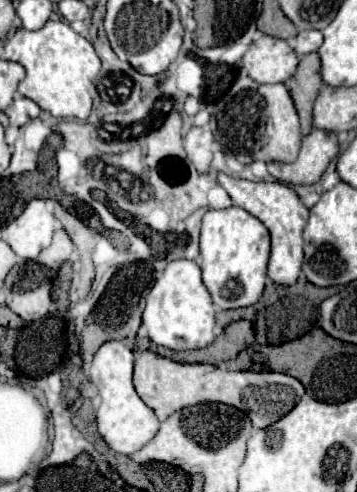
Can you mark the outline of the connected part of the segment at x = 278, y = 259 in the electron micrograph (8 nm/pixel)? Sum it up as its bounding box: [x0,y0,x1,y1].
[218,174,308,284]

